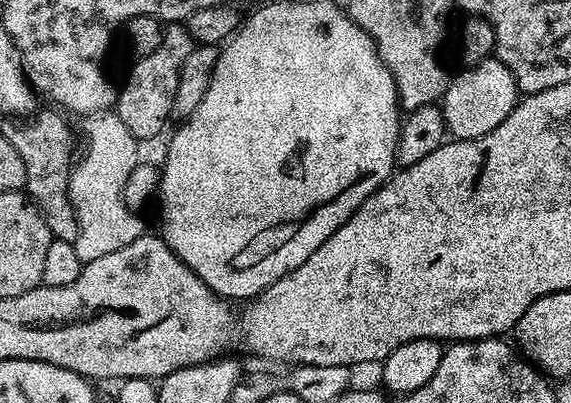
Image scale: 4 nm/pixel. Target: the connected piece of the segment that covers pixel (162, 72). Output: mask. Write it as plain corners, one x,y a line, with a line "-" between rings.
171,21
163,28
161,45
149,53
149,57
141,57
130,65
131,72
127,80
121,83
117,91
114,112
125,121
129,133
140,141
155,139
163,131
163,126
171,119
173,109
173,93
177,93
177,77
181,73
181,65
185,65
185,57
196,47
196,40
191,40
191,35
186,31
184,24

